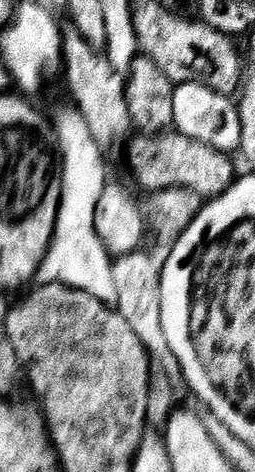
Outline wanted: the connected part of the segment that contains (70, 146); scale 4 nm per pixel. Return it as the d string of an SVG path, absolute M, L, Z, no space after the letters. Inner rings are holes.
M67 104L54 117L54 133L62 159L60 176L60 211L56 231L48 254L36 272L35 281L41 286L60 282L82 292L90 292L98 300L115 303L113 259L96 231L96 209L104 187L109 185L108 170L104 167L102 148L90 136L90 128L75 105Z

